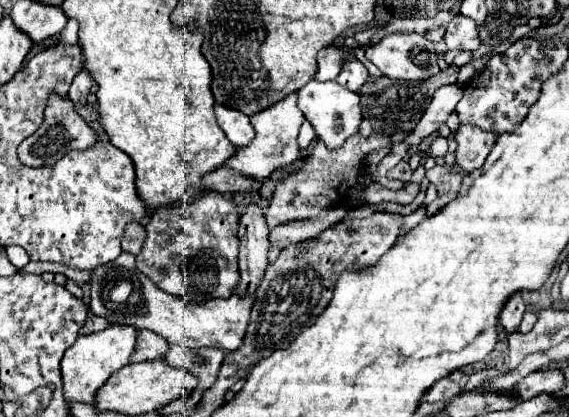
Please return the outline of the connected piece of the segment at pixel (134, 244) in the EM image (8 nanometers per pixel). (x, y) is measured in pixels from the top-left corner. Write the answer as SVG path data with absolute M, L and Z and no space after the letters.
M147 215L143 217L141 223L127 223L125 225L125 235L121 239L121 247L123 251L127 253L133 253L133 255L139 255L141 247L143 247L143 241L145 241L145 221L147 221Z

